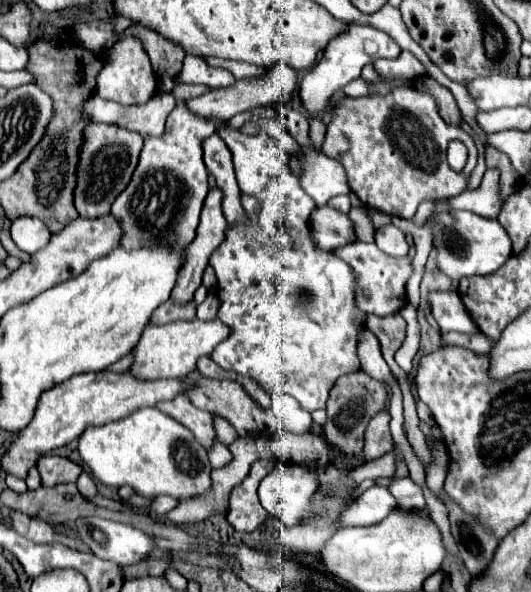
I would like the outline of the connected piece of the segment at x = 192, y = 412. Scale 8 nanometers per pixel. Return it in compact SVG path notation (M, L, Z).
M178 395L172 401L164 401L156 407L162 413L168 413L170 417L174 417L186 429L190 429L192 435L196 437L196 441L200 441L202 447L206 447L206 451L212 449L212 445L216 441L216 431L214 431L214 419L208 411L202 411L202 409L194 407L192 401L184 395Z

